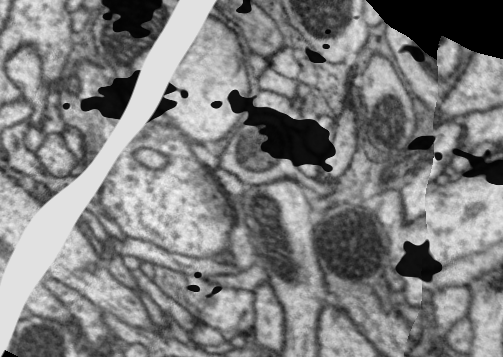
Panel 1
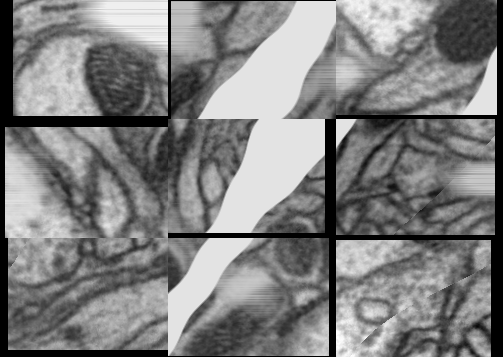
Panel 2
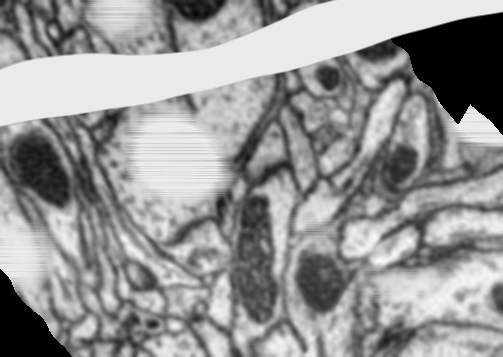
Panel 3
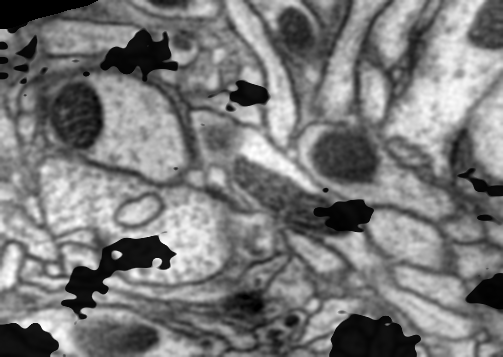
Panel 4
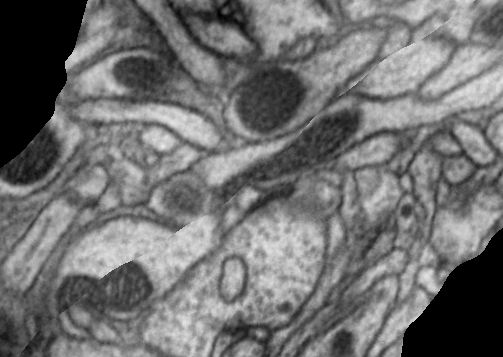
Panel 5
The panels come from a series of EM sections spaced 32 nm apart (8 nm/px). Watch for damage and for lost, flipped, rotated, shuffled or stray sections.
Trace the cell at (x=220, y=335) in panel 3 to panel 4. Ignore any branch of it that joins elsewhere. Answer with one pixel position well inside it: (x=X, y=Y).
(x=352, y=280)

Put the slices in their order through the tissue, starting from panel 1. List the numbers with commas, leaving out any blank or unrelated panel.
1, 2, 5, 4, 3

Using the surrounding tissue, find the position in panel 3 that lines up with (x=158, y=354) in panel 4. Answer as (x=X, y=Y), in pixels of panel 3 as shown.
(x=50, y=213)

